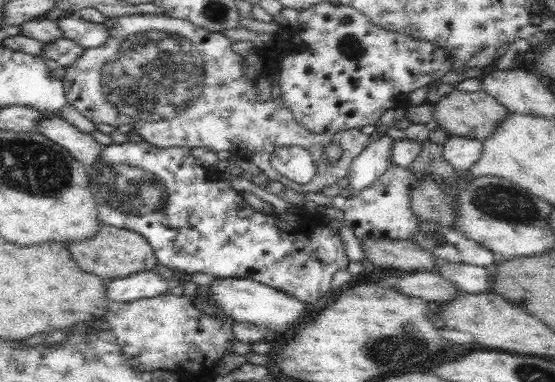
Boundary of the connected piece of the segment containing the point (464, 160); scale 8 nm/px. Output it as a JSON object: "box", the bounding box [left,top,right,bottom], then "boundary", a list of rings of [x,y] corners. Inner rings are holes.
{"box":[441,136,481,170],"boundary":[[[449,136],[441,144],[442,158],[458,170],[469,170],[481,153],[481,142],[462,136]]]}

